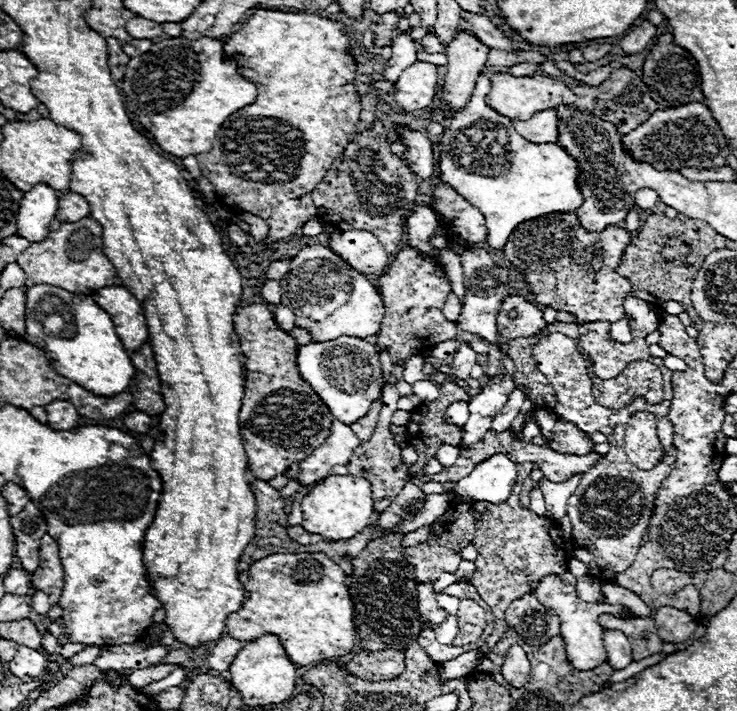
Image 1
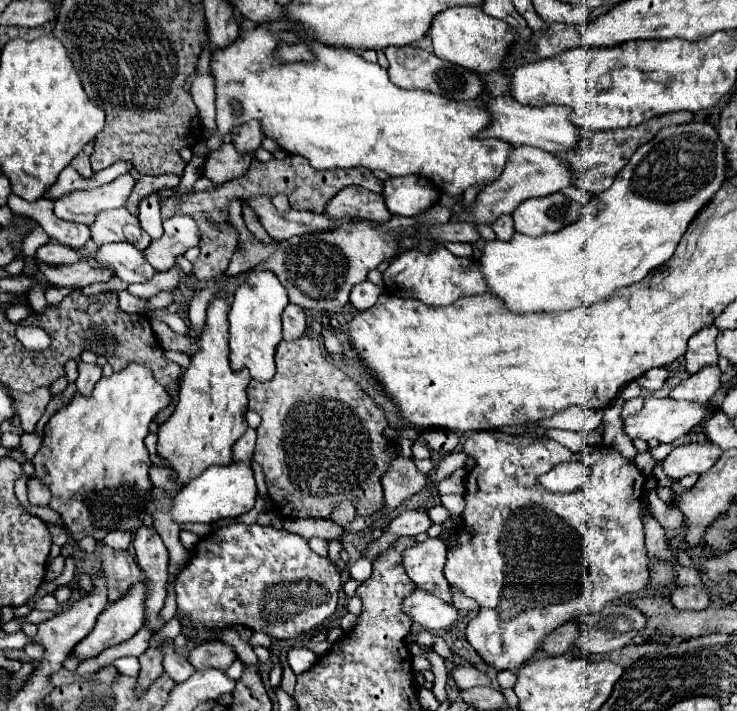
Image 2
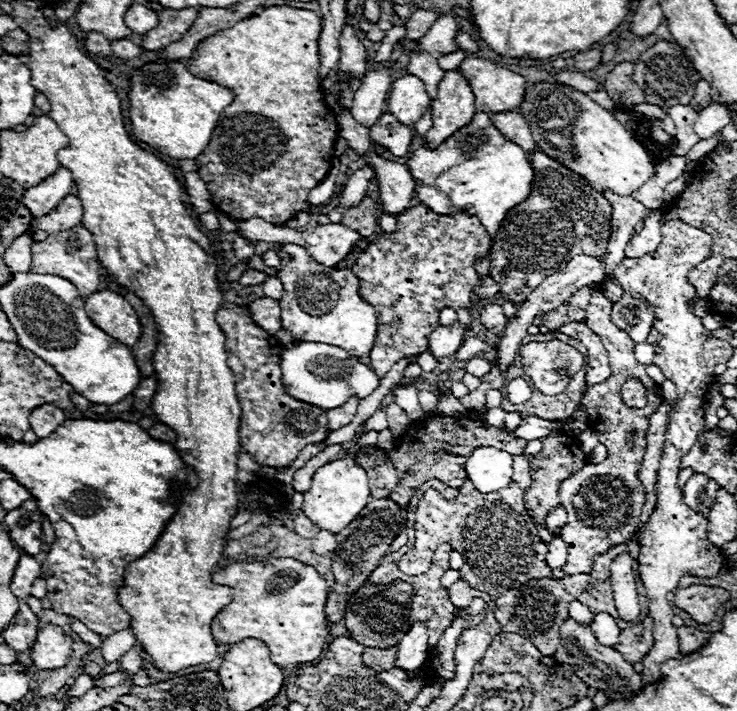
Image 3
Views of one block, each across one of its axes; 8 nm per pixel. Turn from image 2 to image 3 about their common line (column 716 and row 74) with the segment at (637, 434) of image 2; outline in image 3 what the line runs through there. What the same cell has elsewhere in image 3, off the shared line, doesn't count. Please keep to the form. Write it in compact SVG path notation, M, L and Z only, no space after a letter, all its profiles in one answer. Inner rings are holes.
M412 74L398 78L388 94L388 110L404 126L412 126L414 122L418 122L424 110L428 108L428 104L430 98L424 90L422 80Z

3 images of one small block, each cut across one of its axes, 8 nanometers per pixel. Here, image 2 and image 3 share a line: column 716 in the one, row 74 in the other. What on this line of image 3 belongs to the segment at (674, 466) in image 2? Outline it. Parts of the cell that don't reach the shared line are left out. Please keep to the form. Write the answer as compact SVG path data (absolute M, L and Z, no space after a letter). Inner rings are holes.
M448 70L444 80L438 86L438 96L432 100L432 128L424 134L424 144L428 148L438 148L444 140L448 140L454 132L458 132L460 128L468 126L474 118L476 110L474 110L474 96L472 96L472 88L468 86L468 82L462 78L462 74L458 70Z

